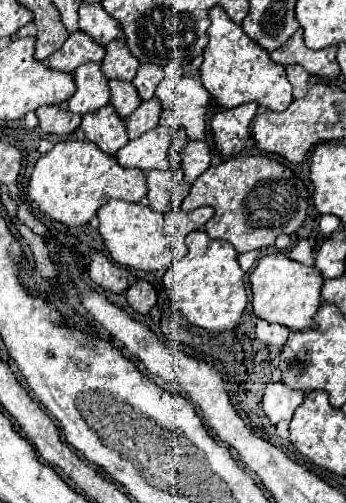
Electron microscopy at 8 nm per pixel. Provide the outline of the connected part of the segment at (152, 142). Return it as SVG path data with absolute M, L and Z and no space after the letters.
M156 126L148 134L142 134L136 140L130 140L124 148L118 150L120 164L126 168L142 168L144 172L150 172L154 168L170 168L168 148L172 140L176 138L176 132L168 126Z

